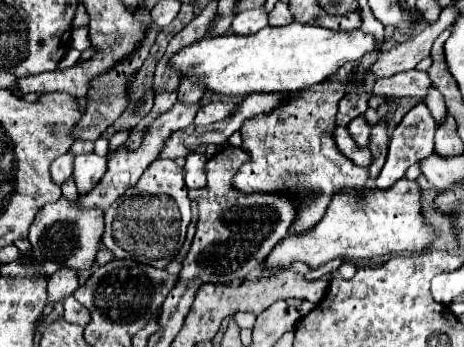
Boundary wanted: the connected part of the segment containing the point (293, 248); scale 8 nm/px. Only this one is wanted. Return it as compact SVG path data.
M401 178L387 190L367 190L367 194L343 190L339 196L333 196L317 226L303 234L289 234L283 238L265 258L263 268L287 268L293 262L303 262L311 268L305 279L313 281L337 270L343 260L375 258L393 252L421 252L433 242L435 234L423 222L419 194L421 188L417 182L407 178Z

